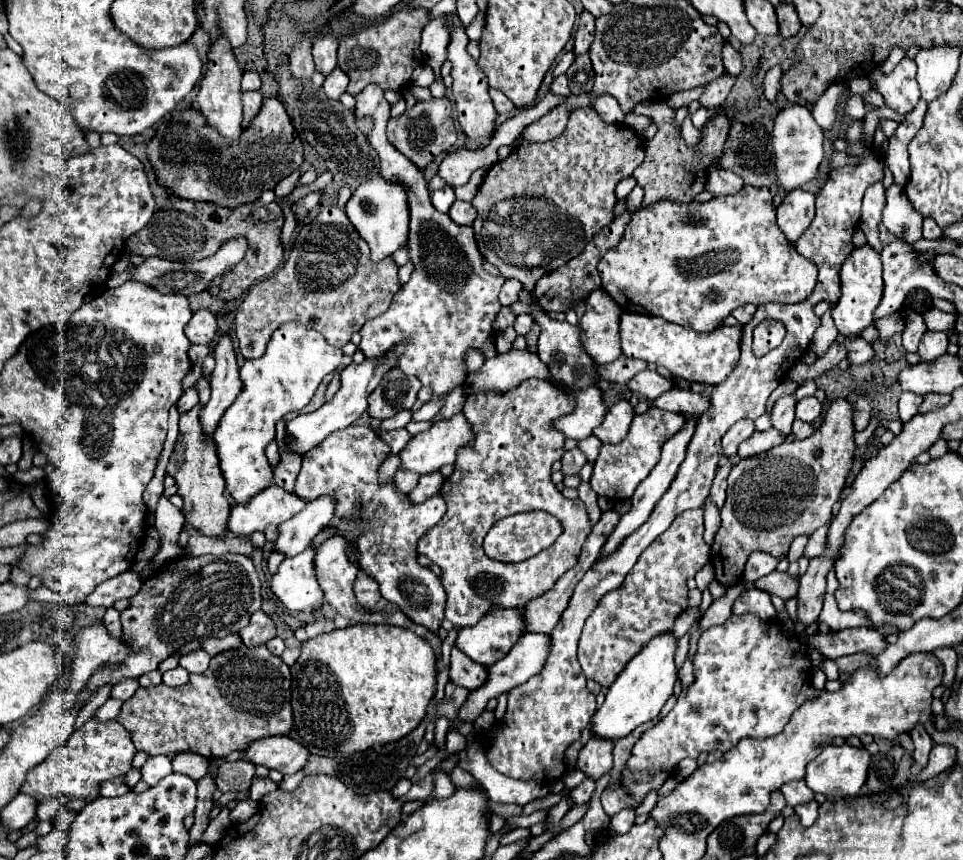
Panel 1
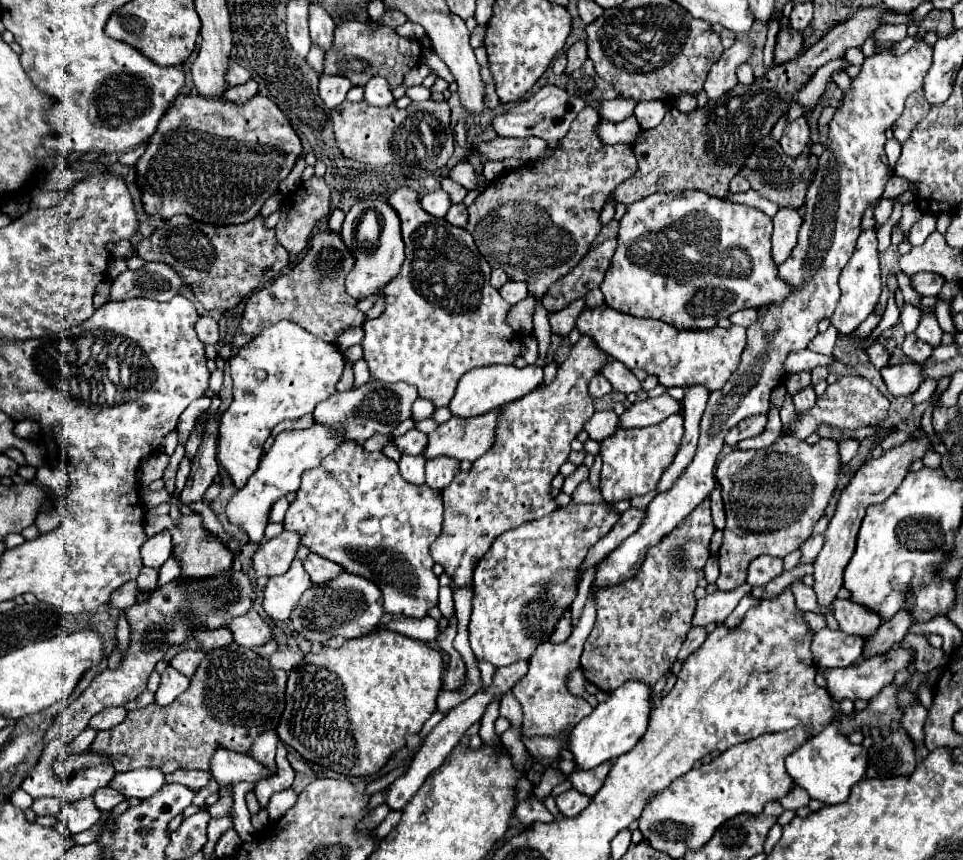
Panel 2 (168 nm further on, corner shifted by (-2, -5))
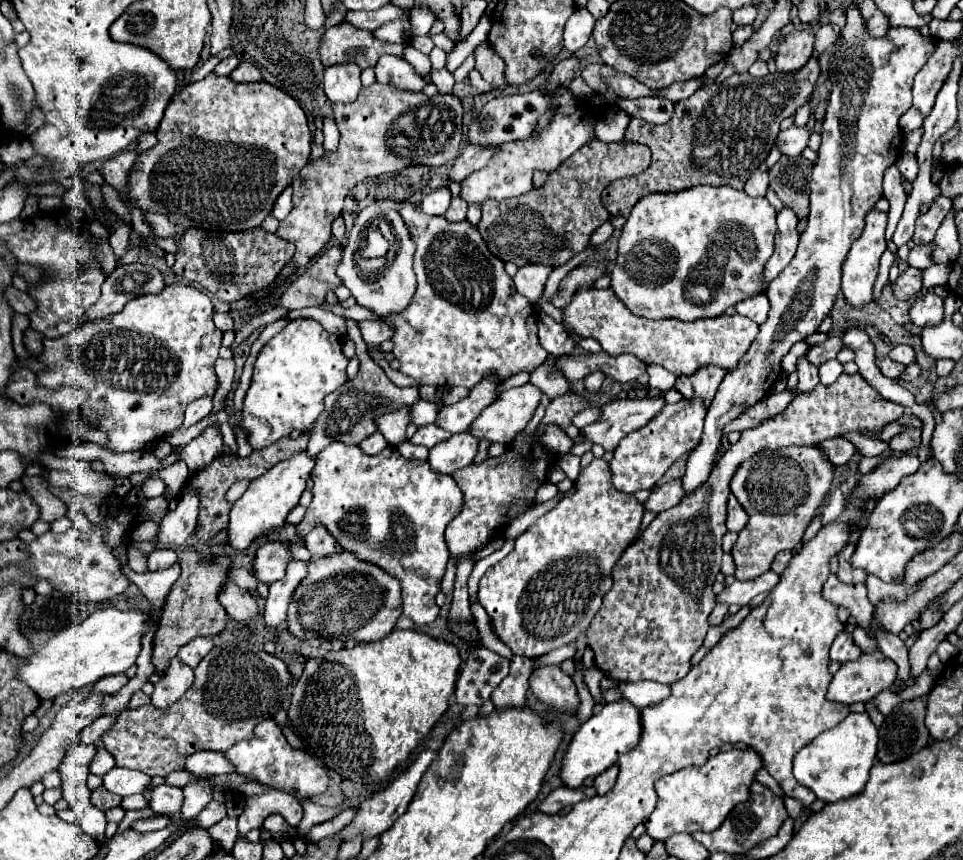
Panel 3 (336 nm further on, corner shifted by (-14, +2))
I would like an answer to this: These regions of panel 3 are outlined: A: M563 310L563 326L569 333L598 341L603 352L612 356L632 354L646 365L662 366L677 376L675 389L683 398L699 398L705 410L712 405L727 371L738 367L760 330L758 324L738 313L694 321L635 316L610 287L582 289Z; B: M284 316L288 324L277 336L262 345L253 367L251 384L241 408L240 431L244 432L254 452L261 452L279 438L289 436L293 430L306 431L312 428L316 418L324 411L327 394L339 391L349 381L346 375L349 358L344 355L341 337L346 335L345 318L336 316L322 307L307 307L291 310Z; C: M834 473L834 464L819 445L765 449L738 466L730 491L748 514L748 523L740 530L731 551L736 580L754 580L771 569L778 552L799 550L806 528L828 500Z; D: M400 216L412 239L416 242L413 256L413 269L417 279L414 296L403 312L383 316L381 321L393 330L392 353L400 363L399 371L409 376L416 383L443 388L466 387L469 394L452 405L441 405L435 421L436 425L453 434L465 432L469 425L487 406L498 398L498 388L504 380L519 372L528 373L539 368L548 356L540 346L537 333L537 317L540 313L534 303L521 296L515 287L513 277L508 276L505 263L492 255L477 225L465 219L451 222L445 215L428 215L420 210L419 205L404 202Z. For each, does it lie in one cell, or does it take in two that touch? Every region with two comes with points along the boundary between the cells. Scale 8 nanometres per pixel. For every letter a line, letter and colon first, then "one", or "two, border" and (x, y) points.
A: two, border (726, 371), (719, 366), (710, 364), (701, 367), (692, 375), (677, 377)
B: two, border (288, 321), (298, 317), (312, 317), (329, 333), (334, 333), (340, 337)
C: one
D: two, border (503, 380), (493, 370), (489, 370), (469, 389)

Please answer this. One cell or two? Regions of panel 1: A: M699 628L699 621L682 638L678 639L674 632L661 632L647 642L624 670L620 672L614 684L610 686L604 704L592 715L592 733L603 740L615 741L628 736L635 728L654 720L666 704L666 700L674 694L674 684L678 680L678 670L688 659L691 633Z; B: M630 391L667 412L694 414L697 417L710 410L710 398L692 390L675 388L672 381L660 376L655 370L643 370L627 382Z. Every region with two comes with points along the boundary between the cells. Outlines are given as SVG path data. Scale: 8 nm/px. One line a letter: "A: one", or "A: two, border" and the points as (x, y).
A: two, border (679, 639), (673, 657), (673, 663), (678, 669)
B: two, border (674, 388), (672, 387), (661, 393), (653, 403)

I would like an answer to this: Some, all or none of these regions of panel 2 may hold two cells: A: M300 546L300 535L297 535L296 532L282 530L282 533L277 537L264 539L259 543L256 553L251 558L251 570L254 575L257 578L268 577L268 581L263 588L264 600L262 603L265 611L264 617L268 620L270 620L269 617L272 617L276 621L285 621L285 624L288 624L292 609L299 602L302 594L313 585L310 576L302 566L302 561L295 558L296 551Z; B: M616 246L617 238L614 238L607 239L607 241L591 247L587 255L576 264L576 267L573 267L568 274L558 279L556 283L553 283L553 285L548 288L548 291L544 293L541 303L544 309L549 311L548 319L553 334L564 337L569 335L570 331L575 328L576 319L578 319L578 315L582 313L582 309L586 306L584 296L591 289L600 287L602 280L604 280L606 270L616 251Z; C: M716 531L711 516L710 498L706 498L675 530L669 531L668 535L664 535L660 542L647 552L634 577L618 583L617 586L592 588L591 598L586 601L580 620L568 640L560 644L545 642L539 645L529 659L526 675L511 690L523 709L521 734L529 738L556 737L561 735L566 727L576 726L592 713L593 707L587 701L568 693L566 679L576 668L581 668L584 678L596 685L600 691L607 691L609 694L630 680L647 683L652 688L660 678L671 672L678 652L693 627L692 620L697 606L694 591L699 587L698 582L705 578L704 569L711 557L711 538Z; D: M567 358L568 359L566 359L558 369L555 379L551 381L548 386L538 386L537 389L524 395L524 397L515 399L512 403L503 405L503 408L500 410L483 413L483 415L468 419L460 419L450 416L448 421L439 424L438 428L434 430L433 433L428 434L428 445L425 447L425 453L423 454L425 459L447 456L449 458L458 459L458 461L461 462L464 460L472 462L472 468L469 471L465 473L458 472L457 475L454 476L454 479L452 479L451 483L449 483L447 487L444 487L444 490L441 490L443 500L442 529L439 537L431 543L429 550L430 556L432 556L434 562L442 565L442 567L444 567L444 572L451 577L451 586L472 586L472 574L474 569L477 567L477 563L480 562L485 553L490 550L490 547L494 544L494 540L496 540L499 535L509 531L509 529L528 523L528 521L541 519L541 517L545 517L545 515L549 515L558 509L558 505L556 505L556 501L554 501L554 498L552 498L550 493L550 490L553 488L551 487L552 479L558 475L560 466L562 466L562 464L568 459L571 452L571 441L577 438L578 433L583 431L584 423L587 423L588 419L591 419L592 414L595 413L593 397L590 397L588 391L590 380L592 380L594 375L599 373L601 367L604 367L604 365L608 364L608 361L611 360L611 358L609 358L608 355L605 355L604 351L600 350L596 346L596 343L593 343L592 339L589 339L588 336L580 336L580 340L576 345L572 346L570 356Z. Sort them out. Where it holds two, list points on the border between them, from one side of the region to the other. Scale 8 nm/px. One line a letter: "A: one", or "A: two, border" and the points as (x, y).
A: two, border (295, 558), (282, 574), (268, 578)
B: two, border (583, 297), (581, 296), (573, 300), (560, 310), (549, 313)
C: two, border (591, 598), (596, 609), (595, 620), (583, 643), (580, 656), (581, 667)
D: two, border (500, 410), (492, 446), (472, 462)

